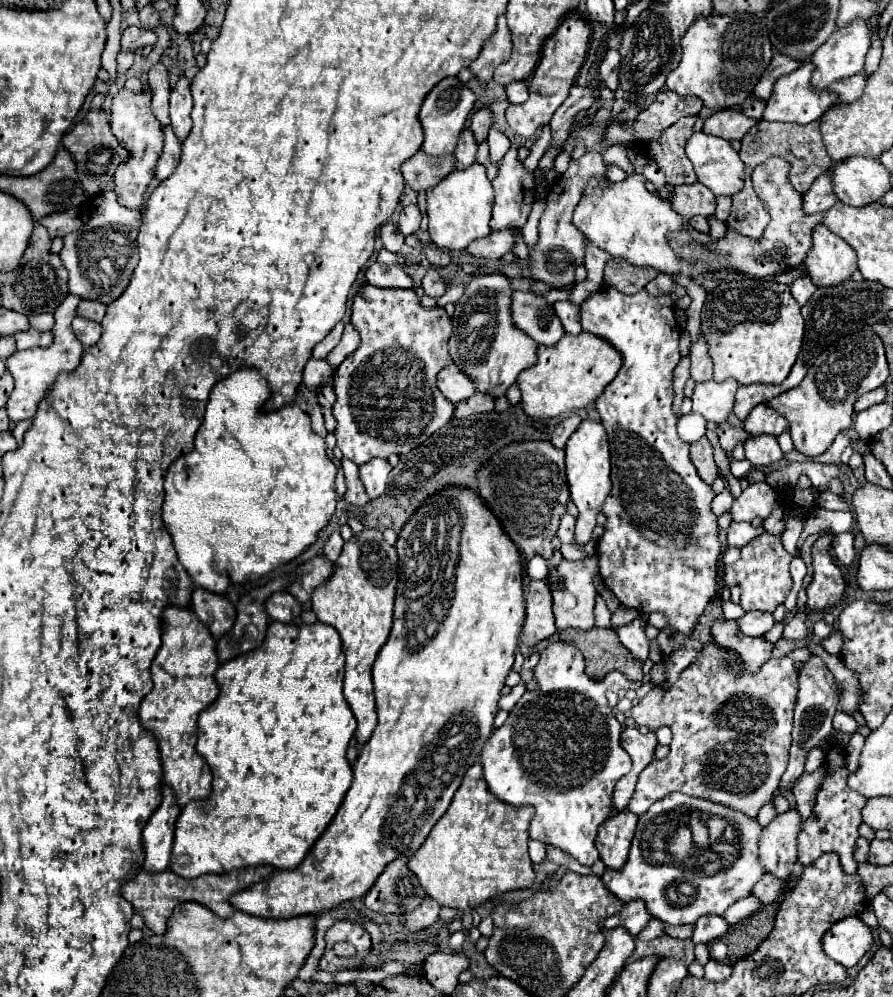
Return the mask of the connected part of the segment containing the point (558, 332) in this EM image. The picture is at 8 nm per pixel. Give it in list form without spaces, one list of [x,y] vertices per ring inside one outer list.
[[[512,291],[510,313],[518,329],[532,337],[538,345],[556,345],[564,335],[564,327],[552,305],[530,291]]]

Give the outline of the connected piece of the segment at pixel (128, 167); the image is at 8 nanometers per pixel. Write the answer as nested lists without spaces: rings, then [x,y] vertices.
[[[120,89],[118,95],[112,99],[110,129],[112,129],[114,137],[118,139],[118,143],[122,147],[126,147],[126,151],[130,153],[130,157],[116,167],[116,173],[114,173],[114,185],[116,187],[114,187],[114,191],[118,195],[120,205],[124,205],[128,209],[142,209],[144,193],[148,189],[148,183],[154,177],[154,167],[156,167],[156,161],[162,153],[164,133],[162,133],[160,121],[154,117],[154,113],[150,109],[150,99],[152,99],[150,91],[132,93],[128,89]]]

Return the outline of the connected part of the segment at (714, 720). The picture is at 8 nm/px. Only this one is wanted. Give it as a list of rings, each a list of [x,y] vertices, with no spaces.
[[[710,643],[680,673],[674,685],[670,685],[668,689],[654,685],[654,689],[644,699],[640,699],[636,707],[632,707],[632,717],[637,726],[655,730],[666,725],[672,731],[670,755],[666,759],[652,761],[638,777],[636,791],[628,803],[628,809],[632,813],[636,815],[646,813],[654,801],[666,797],[672,791],[680,791],[700,799],[710,799],[712,803],[742,811],[748,817],[756,817],[760,807],[772,801],[772,795],[778,789],[780,777],[788,763],[798,671],[788,655],[768,659],[756,673],[750,673],[744,665],[740,673],[734,673],[728,669],[730,661],[742,665],[742,659],[732,649]]]

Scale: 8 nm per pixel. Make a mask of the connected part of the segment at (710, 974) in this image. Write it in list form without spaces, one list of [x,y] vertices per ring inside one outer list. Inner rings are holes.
[[[710,959],[710,961],[704,965],[704,977],[710,979],[710,981],[724,981],[728,975],[732,975],[732,967],[730,967],[730,965],[718,963],[718,961],[714,961],[714,959]]]

